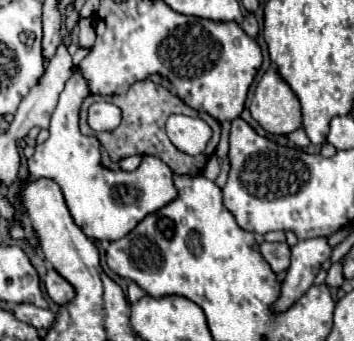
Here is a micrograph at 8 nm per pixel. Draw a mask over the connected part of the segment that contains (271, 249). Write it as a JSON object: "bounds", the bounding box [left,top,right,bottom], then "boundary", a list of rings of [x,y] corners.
{"bounds":[259,241,291,273],"boundary":[[[261,241],[259,249],[261,249],[261,255],[265,257],[265,261],[271,265],[271,269],[275,273],[281,273],[281,271],[285,271],[289,267],[291,251],[289,251],[287,243],[267,243],[267,241]]]}

